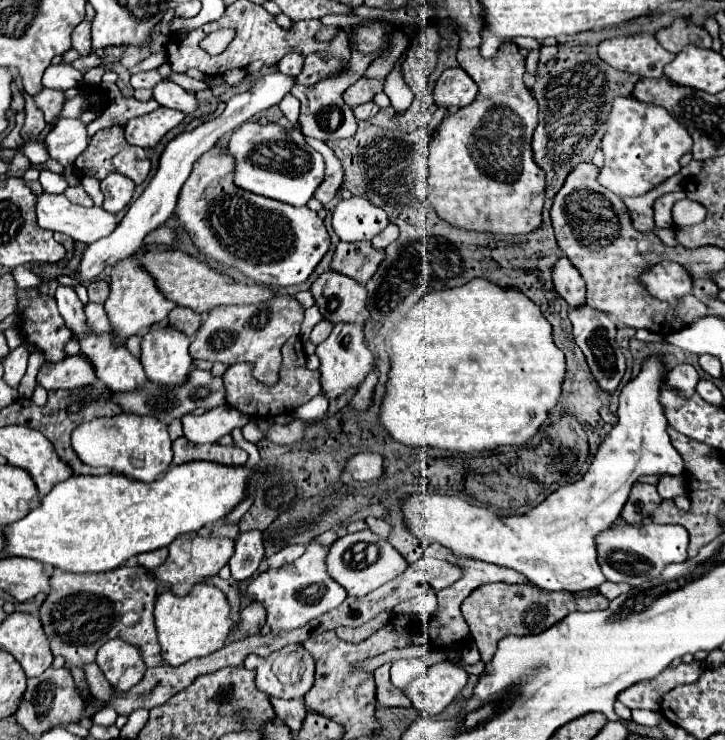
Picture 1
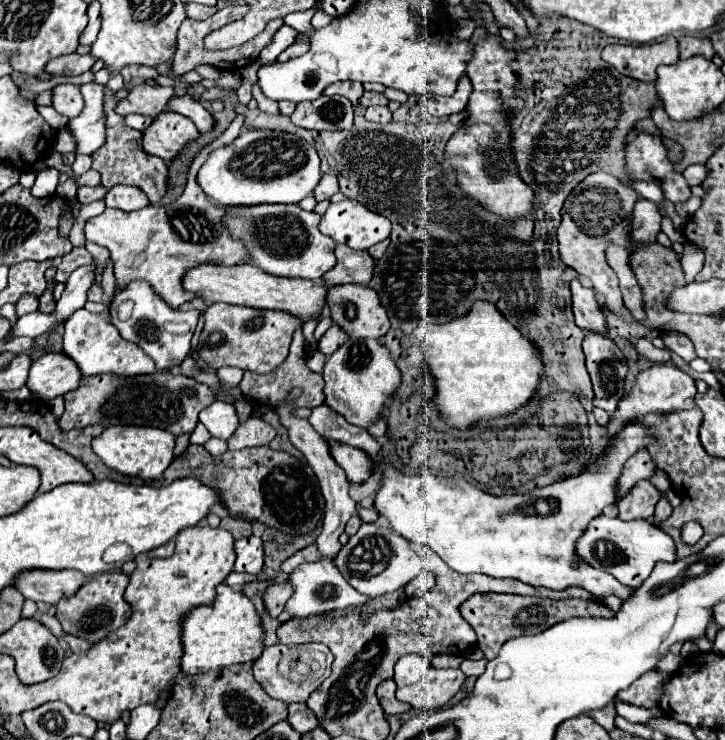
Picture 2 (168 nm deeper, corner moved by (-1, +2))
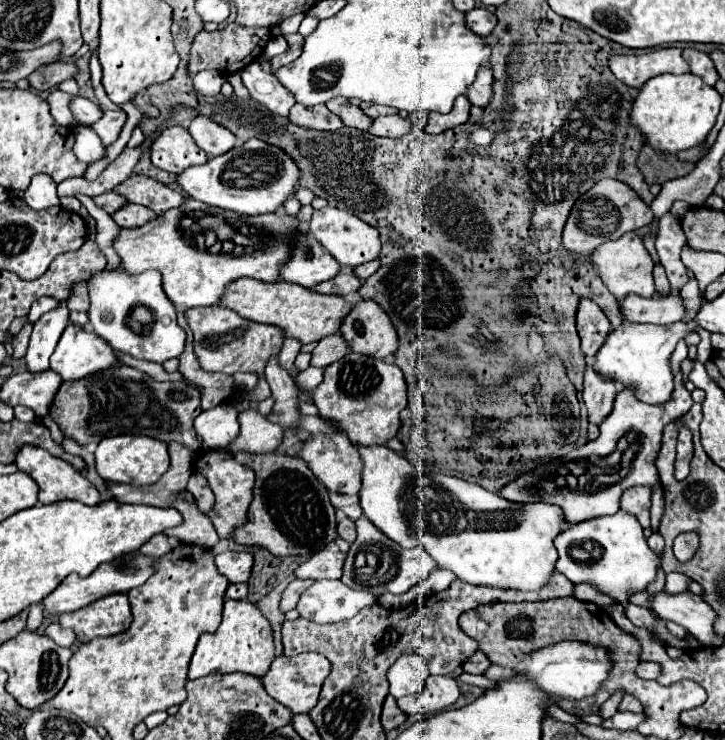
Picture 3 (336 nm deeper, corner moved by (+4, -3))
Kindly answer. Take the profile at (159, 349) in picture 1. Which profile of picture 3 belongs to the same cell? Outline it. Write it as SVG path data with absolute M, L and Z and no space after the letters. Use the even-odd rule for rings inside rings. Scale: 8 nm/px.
M103 269L89 277L87 287L91 301L87 311L89 323L113 349L153 363L163 363L181 355L181 349L185 347L185 331L177 325L177 313L161 287L159 271L131 275L125 269Z

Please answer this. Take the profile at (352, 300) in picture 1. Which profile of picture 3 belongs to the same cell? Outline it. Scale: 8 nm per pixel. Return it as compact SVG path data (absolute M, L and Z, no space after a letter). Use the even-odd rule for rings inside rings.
M361 301L353 307L341 325L341 335L351 351L375 359L395 355L399 347L397 331L389 315L385 315L379 305L373 305L373 301Z

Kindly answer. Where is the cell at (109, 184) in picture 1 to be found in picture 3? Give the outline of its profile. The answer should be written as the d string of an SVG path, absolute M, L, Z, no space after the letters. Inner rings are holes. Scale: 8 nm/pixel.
M125 205L125 209L119 209L113 215L113 221L117 221L119 227L123 229L135 229L135 227L143 227L149 221L153 221L157 215L151 209L145 209L143 205Z

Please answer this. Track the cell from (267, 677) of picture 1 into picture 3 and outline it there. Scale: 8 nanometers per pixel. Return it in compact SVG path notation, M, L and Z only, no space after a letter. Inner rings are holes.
M301 653L297 657L277 657L269 669L269 673L261 679L267 693L279 701L281 705L289 707L293 715L297 713L309 713L315 705L317 705L317 699L319 699L319 693L321 693L321 685L325 681L325 677L329 675L329 661L319 655L319 653Z

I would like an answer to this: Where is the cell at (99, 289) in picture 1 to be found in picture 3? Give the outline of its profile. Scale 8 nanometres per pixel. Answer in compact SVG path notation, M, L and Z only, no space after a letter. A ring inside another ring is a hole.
M75 283L71 295L67 297L67 307L73 311L87 311L89 309L89 295L85 283Z

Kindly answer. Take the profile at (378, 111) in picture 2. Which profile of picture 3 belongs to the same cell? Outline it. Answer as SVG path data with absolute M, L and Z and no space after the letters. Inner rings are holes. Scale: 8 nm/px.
M389 115L389 117L377 117L369 129L371 135L377 137L389 137L389 139L399 139L411 131L411 121L399 117L399 115Z

